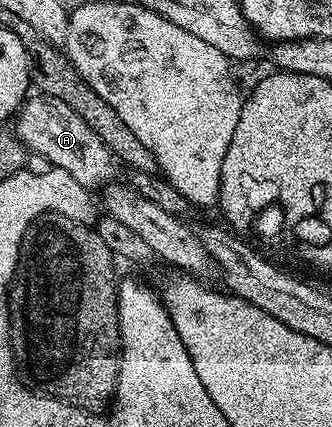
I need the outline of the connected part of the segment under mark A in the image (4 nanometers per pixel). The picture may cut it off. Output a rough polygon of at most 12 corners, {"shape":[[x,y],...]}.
{"shape":[[34,92],[16,137],[31,155],[95,188],[104,140],[60,100]]}

